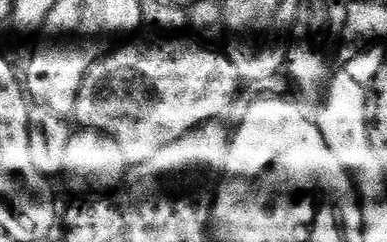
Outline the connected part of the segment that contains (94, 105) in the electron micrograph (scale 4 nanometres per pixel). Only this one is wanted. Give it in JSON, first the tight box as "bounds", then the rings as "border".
{"bounds":[73,42,239,164],"border":[[[154,42],[151,46],[122,46],[111,54],[103,53],[88,68],[80,84],[73,121],[78,121],[79,127],[112,136],[112,140],[124,148],[127,163],[137,164],[205,122],[221,119],[221,114],[225,115],[234,99],[239,97],[238,73],[225,53],[217,54],[206,47],[209,45],[194,42]]]}

